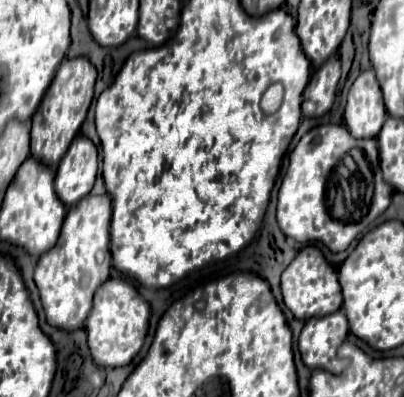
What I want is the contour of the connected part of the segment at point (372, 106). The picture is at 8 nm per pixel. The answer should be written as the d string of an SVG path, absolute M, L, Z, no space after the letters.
M373 69L363 71L351 85L343 117L349 133L355 139L377 137L377 131L381 131L387 111Z

